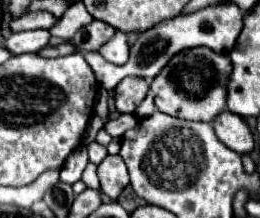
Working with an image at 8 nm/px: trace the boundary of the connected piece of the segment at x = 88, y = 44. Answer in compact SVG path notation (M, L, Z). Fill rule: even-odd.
M92 21L90 25L84 25L76 35L74 35L74 43L78 45L80 51L88 53L88 51L98 51L106 41L110 41L114 37L116 29L104 21Z

